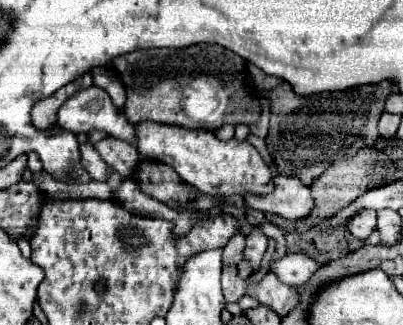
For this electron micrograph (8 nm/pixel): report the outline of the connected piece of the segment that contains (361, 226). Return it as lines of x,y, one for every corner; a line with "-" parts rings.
360,211
356,217
350,219
348,223
348,231
358,237
358,239
366,239
372,231
376,229
376,211

